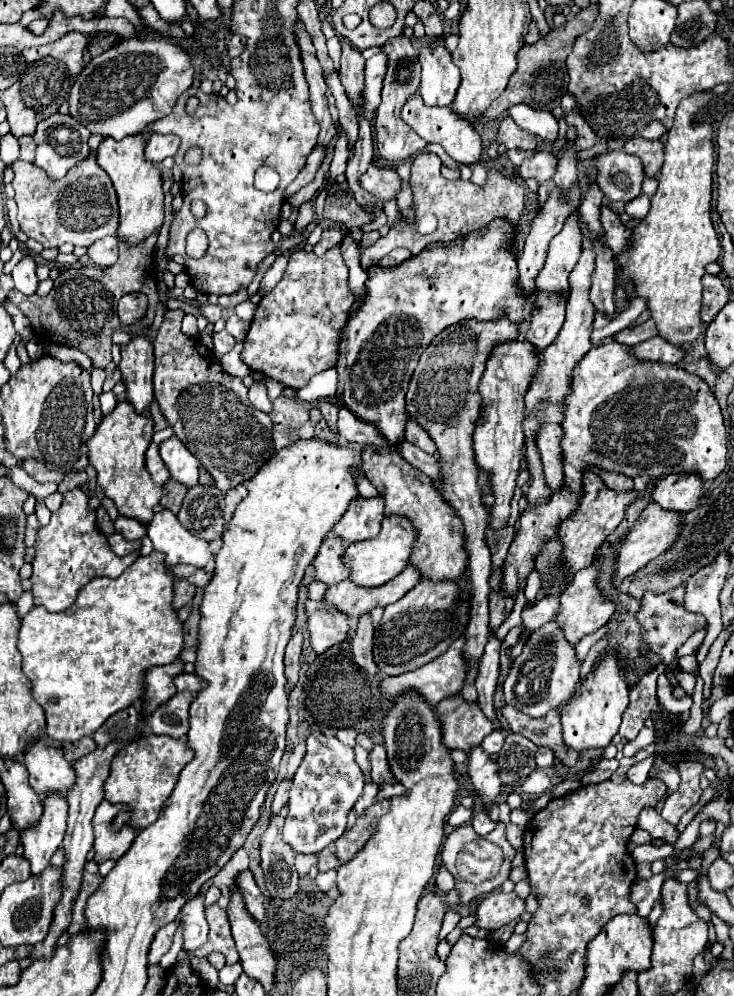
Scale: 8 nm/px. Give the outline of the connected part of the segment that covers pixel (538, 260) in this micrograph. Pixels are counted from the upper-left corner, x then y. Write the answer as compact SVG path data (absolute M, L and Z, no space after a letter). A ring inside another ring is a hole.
M578 184L572 186L568 202L560 202L558 194L560 194L560 190L554 188L554 192L550 194L550 198L544 204L544 208L532 220L530 234L526 238L522 254L518 258L520 288L524 288L524 292L532 292L534 290L534 282L536 282L538 272L544 266L546 250L548 250L550 240L562 230L564 220L568 218L568 214L572 210L576 210L578 204L580 204L580 188L578 188Z

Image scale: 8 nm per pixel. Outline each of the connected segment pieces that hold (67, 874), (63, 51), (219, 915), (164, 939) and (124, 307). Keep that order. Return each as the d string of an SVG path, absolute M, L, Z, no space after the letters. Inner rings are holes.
M108 744L104 750L94 750L92 754L80 758L74 762L74 770L76 770L76 784L70 788L70 792L66 794L68 798L68 830L66 830L66 836L64 836L64 842L62 842L62 848L64 848L64 856L66 856L66 864L62 866L62 878L60 878L60 886L62 886L62 898L60 902L56 904L54 908L54 918L52 918L52 928L48 930L48 936L40 942L40 944L34 944L32 946L32 952L30 952L30 962L34 960L40 960L40 958L52 958L56 946L58 946L58 938L60 934L66 932L66 926L70 924L72 920L72 904L74 904L74 898L80 890L80 882L82 882L82 870L84 870L84 864L86 864L86 854L88 850L92 848L92 842L94 842L94 836L92 836L92 816L94 816L94 810L96 806L102 802L104 798L104 780L108 778L108 772L110 772L110 762L114 758L114 754L118 752L120 744Z
M68 32L66 36L62 36L56 42L50 42L46 46L38 46L38 48L26 48L22 52L22 56L28 62L52 56L52 58L60 58L64 64L68 64L70 74L76 76L82 70L82 52L86 46L86 36L78 34L78 32Z
M212 904L210 908L206 908L206 918L210 924L210 934L208 934L208 942L196 950L194 956L208 956L210 952L222 952L226 958L227 964L234 964L239 960L232 934L228 930L228 920L226 920L226 912L220 910L218 904Z
M170 922L168 926L162 926L162 928L156 932L156 936L154 936L152 944L150 944L150 952L148 952L148 964L150 964L150 966L152 966L152 964L158 964L160 958L170 950L174 932L176 932L176 922Z
M136 292L136 294L126 294L118 302L118 316L122 324L134 324L146 316L146 296Z

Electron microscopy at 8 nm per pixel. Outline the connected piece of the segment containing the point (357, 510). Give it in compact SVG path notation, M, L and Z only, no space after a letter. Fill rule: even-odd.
M360 498L350 504L346 514L334 526L334 534L346 544L376 538L380 532L380 522L384 518L384 502L376 498Z

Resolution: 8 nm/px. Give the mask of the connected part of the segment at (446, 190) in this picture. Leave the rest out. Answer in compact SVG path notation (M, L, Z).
M418 154L412 162L412 174L410 174L410 188L414 192L414 210L416 210L416 224L406 224L404 220L390 230L388 236L380 238L376 244L368 248L360 248L360 260L362 268L368 270L370 266L378 264L382 256L392 252L394 248L408 248L412 254L418 254L424 248L434 242L450 242L454 238L460 238L472 230L484 228L490 220L504 216L514 226L518 226L518 218L524 208L524 186L510 180L506 174L496 170L488 172L486 184L478 186L470 180L446 180L440 174L442 162L436 154Z

